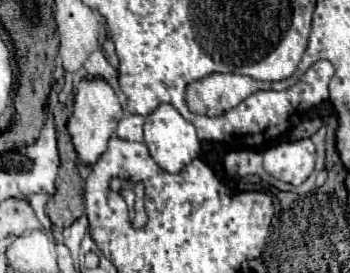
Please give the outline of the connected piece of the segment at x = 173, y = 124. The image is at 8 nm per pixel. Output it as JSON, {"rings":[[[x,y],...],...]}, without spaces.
{"rings":[[[169,103],[159,105],[151,115],[147,115],[143,129],[145,129],[145,145],[147,145],[149,153],[151,153],[151,157],[155,159],[155,163],[161,169],[165,169],[169,173],[179,173],[201,151],[201,143],[197,139],[197,131],[195,131],[193,123],[183,119],[181,113]]]}

